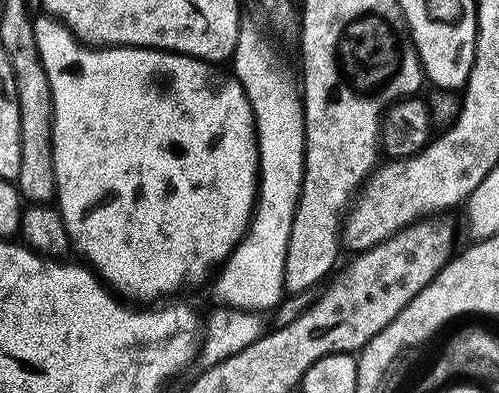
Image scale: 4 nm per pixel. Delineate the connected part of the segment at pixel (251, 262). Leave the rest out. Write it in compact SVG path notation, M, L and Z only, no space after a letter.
M239 25L232 65L232 73L244 88L254 113L254 131L258 137L258 200L245 237L223 262L214 284L215 298L240 310L218 306L210 315L205 315L196 359L202 368L236 356L236 352L262 337L262 318L253 312L277 309L285 297L284 265L306 159L306 114L302 110L299 83L286 75L269 40L256 27Z

